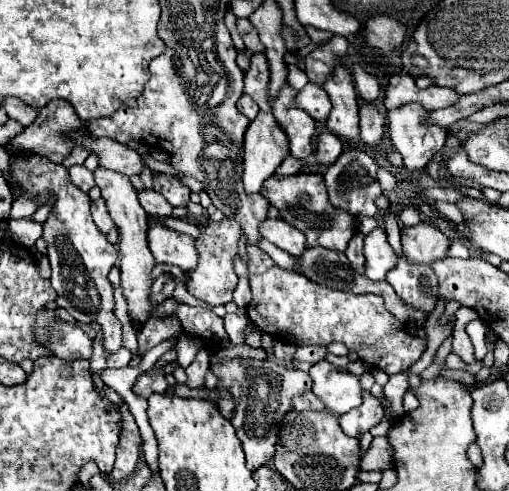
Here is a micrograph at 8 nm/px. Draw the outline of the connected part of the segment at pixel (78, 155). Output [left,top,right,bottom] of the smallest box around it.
[63,145,89,167]

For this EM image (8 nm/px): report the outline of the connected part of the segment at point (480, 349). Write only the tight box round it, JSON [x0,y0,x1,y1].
[465,319,487,361]

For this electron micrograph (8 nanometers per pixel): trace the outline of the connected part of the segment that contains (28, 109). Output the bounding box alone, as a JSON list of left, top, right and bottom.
[1,99,37,127]

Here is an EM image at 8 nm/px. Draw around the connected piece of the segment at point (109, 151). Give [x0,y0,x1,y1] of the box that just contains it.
[91,139,143,175]

